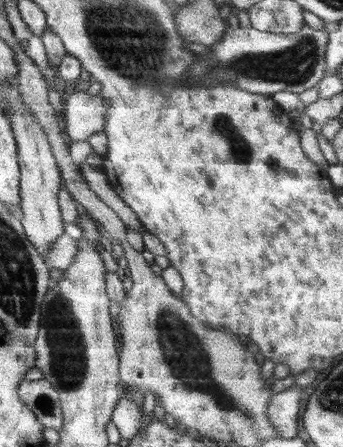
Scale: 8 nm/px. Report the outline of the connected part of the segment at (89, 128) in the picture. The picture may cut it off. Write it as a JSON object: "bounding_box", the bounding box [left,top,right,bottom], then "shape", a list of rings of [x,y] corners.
{"bounding_box":[63,85,108,141],"shape":[[[87,85],[68,90],[67,101],[63,107],[63,119],[67,134],[72,141],[89,141],[96,132],[104,132],[108,102],[102,94],[92,96]]]}

